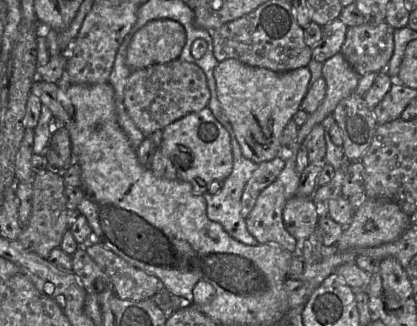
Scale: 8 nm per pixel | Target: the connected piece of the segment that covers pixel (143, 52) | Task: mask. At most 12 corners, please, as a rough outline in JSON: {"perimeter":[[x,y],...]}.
{"perimeter":[[154,20],[133,36],[126,64],[138,70],[179,58],[184,27]]}

